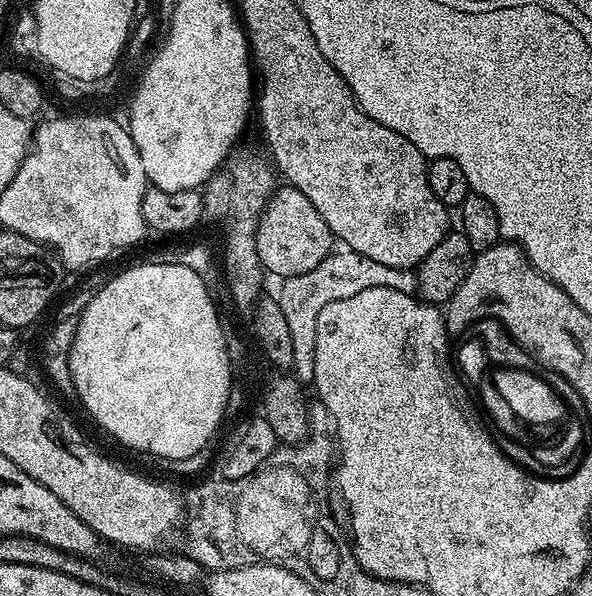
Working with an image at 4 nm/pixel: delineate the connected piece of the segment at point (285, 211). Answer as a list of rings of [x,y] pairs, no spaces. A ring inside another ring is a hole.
[[[290,184],[277,188],[268,200],[256,238],[258,259],[262,262],[263,268],[267,272],[269,269],[277,279],[306,275],[306,271],[318,267],[318,263],[322,263],[322,259],[326,259],[334,249],[334,238],[330,227],[326,227],[326,219],[318,215],[314,203],[310,203],[310,199],[302,195],[302,191]]]

